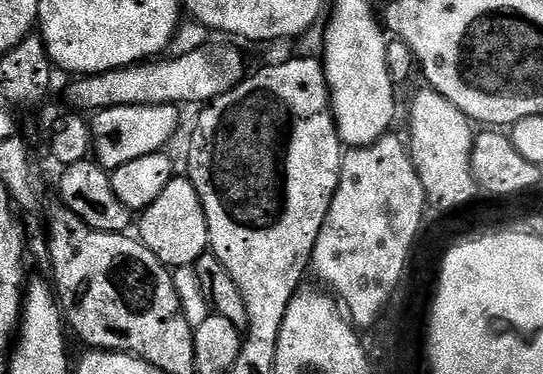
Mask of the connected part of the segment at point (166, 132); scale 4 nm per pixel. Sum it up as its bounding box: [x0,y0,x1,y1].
[89,105,181,172]

